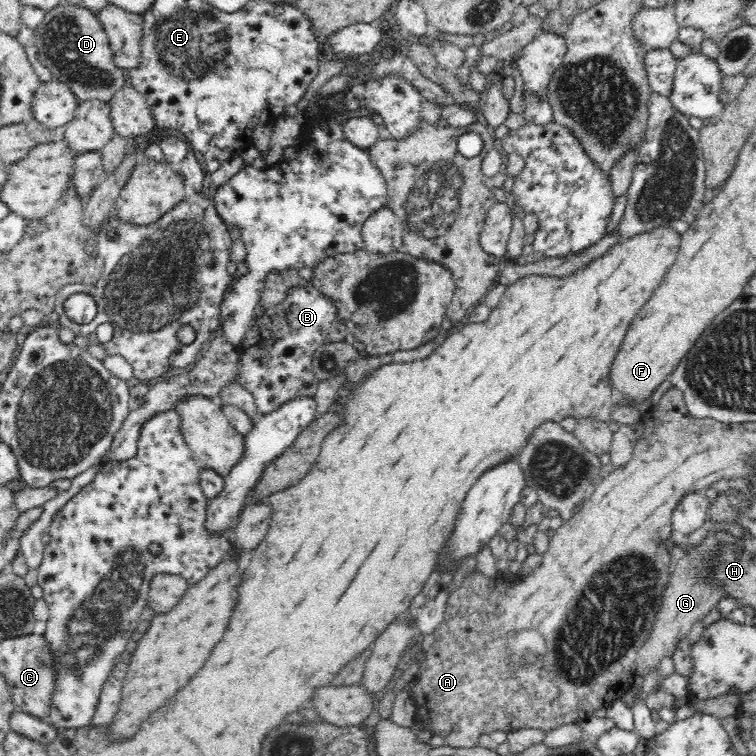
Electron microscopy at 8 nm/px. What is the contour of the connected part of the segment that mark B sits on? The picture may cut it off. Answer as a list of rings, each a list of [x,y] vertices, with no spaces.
[[[303,281],[297,287],[289,289],[281,303],[265,308],[260,316],[255,315],[253,325],[246,332],[246,338],[236,346],[237,367],[233,380],[253,396],[261,415],[272,412],[291,398],[313,396],[321,381],[313,371],[313,354],[327,340],[336,318],[334,303],[311,283]]]

